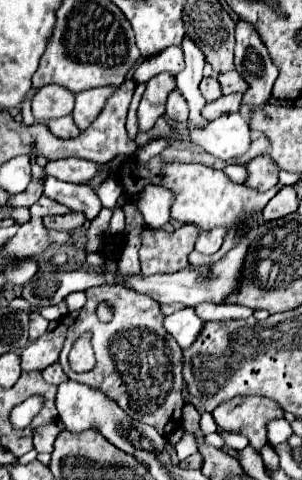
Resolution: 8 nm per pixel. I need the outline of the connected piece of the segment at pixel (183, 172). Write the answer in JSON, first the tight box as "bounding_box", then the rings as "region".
{"bounding_box":[116,157,282,267],"region":[[[160,157],[150,159],[146,165],[138,165],[134,159],[128,159],[116,175],[118,175],[128,199],[136,199],[136,195],[148,183],[164,185],[164,187],[170,187],[176,193],[174,207],[170,209],[172,219],[176,219],[180,223],[194,223],[200,229],[214,229],[214,227],[224,227],[226,229],[227,233],[223,245],[218,252],[207,256],[193,250],[188,256],[190,264],[207,267],[222,258],[242,239],[246,239],[248,231],[246,229],[240,231],[240,223],[244,223],[246,219],[254,217],[254,215],[258,215],[266,207],[266,203],[276,195],[276,191],[282,187],[282,185],[276,185],[274,189],[270,189],[266,193],[260,193],[260,191],[252,191],[244,185],[238,185],[238,183],[230,181],[224,175],[224,171],[216,171],[216,169],[196,165],[196,163],[190,163],[190,165],[180,163],[180,161],[164,163]]]}

